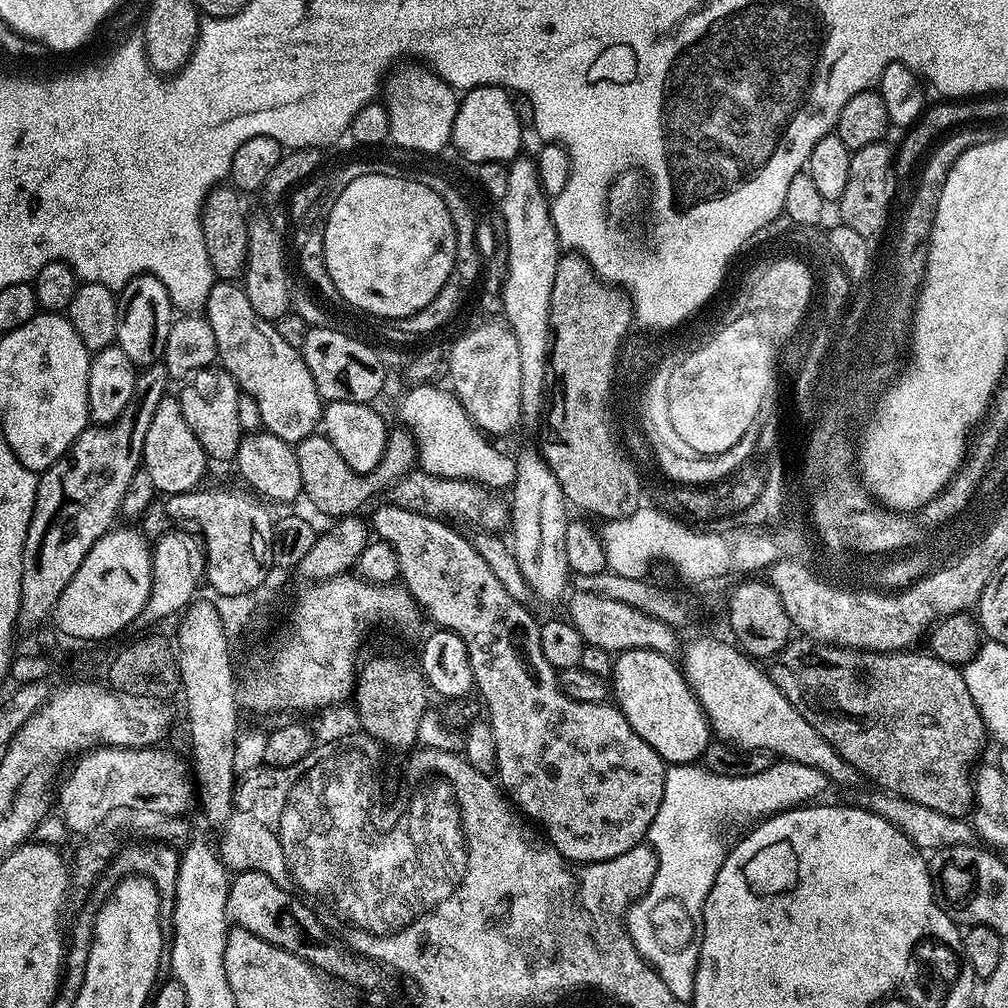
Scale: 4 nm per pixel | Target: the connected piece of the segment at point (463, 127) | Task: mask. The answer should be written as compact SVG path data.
M469 88L463 93L462 99L456 105L456 118L452 127L451 147L457 148L472 166L486 162L508 164L521 155L520 143L524 140L525 129L518 122L518 114L514 114L513 97L506 88Z

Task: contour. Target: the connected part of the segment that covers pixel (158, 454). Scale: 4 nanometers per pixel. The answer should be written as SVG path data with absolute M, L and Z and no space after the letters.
M167 394L158 403L158 408L154 411L144 435L143 471L150 474L150 482L154 482L157 493L170 497L179 492L199 489L200 479L208 467L210 461L207 454L198 442L198 438L194 438L194 430L186 426L186 418L182 418L179 399L175 395Z

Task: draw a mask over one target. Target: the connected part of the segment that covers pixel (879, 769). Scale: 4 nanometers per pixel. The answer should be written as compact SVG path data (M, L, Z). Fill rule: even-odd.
M792 638L779 654L772 657L770 675L774 686L778 686L782 694L786 694L786 698L798 710L798 714L802 714L802 718L806 718L806 722L810 722L810 726L814 726L814 730L818 730L818 734L822 734L822 738L826 738L826 742L830 742L830 746L834 746L834 750L838 750L838 754L846 758L846 762L850 762L850 766L854 766L861 777L869 776L876 783L873 785L877 789L893 792L896 796L905 796L907 800L922 802L922 806L930 806L930 810L942 810L942 814L963 817L974 804L974 776L970 769L977 763L976 755L983 750L984 740L986 741L984 719L966 686L963 671L953 664L940 661L934 655L923 652L923 656L916 651L920 650L867 652L865 648L841 648L839 644L826 644L811 638Z

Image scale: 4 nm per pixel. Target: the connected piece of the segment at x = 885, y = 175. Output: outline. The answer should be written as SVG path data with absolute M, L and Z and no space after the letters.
M881 142L862 146L853 151L850 158L850 178L846 181L846 190L842 190L842 198L838 202L839 219L850 230L869 238L875 238L884 228L888 220L888 211L892 208L892 199L896 196L896 176L898 164L894 152Z

